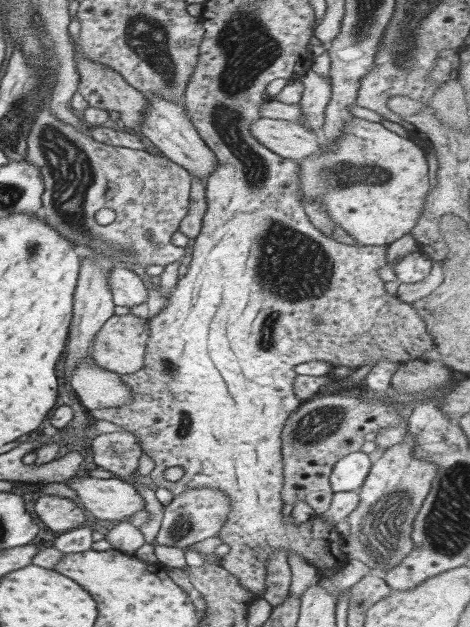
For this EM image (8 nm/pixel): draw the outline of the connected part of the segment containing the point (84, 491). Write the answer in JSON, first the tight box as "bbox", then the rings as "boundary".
{"bbox":[66,476,145,521],"boundary":[[[92,476],[66,483],[78,492],[83,507],[102,521],[128,521],[135,513],[145,509],[142,495],[127,482],[118,478],[95,479]]]}

